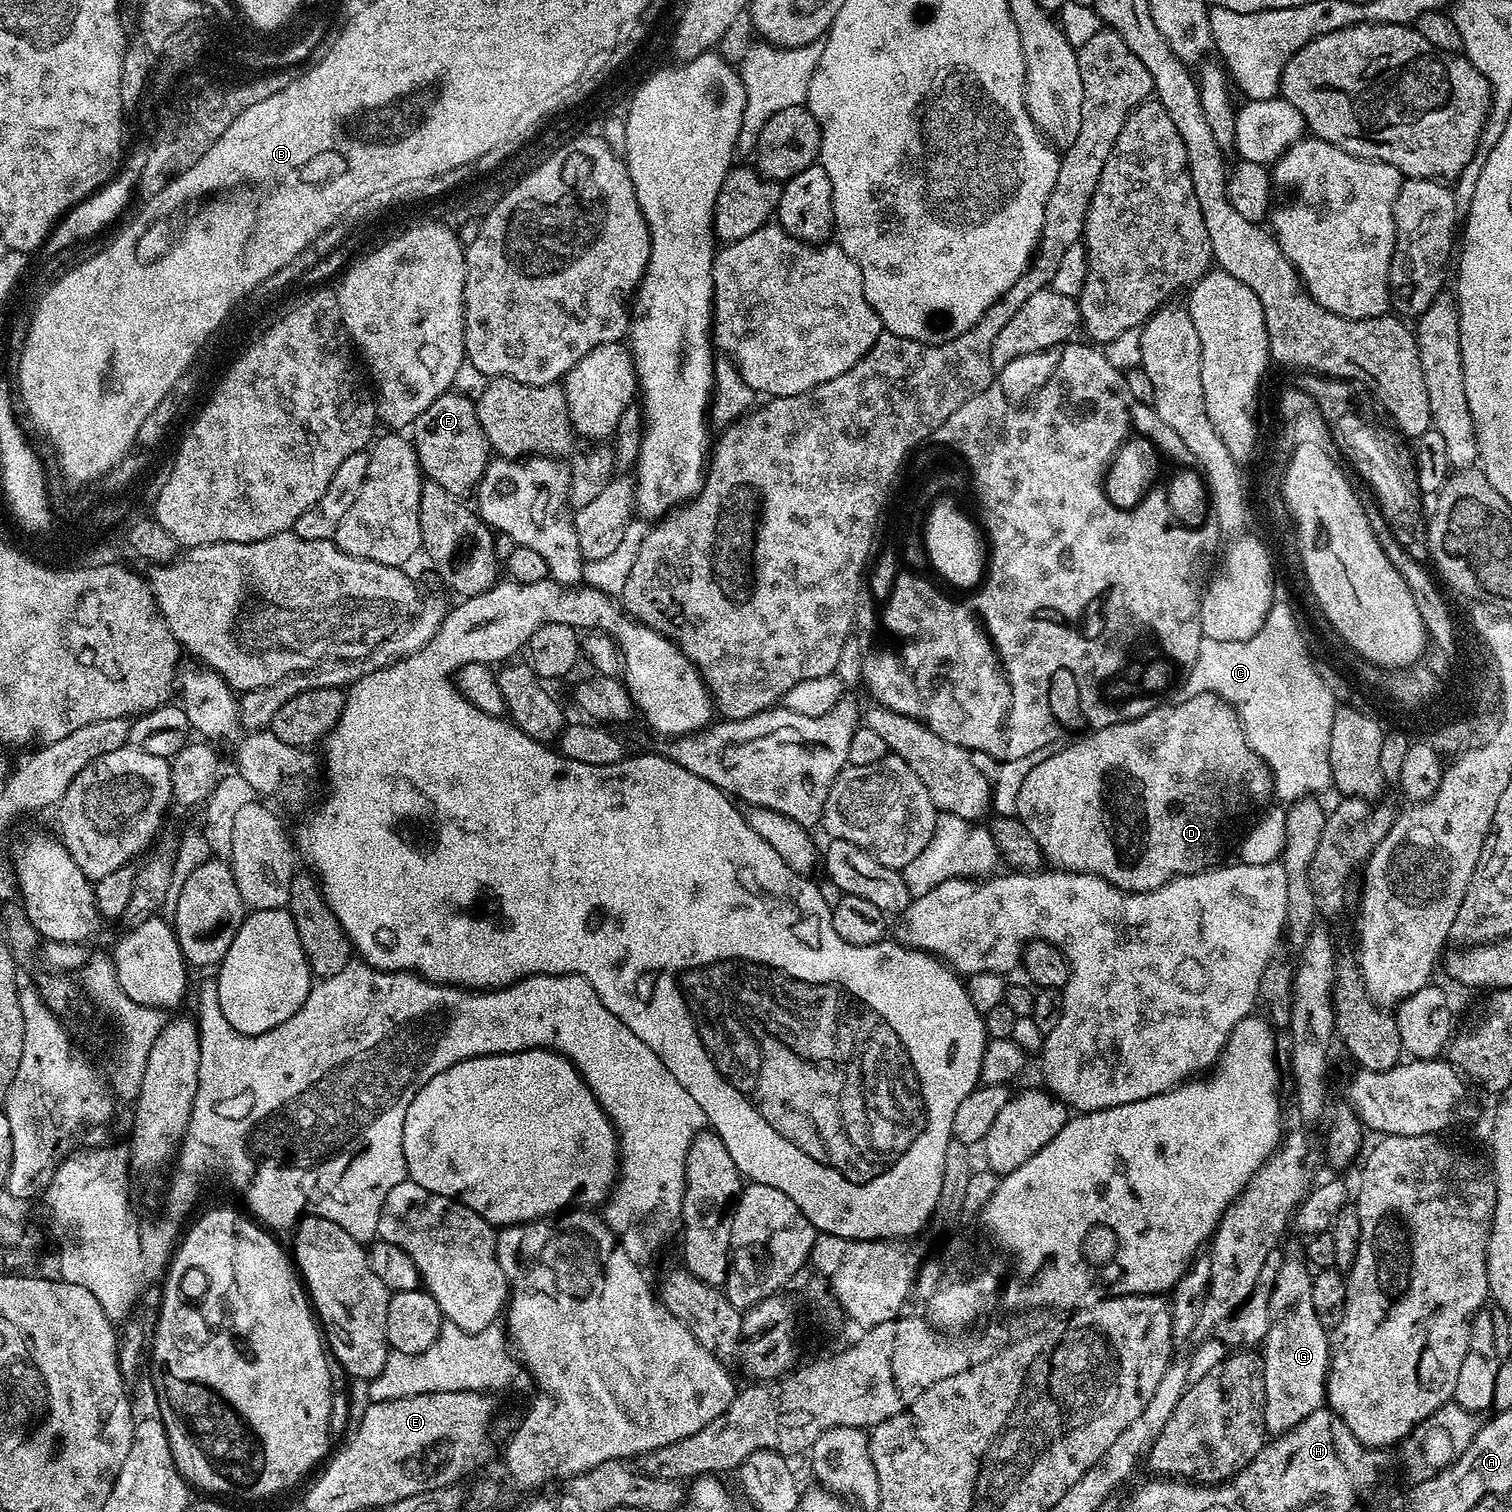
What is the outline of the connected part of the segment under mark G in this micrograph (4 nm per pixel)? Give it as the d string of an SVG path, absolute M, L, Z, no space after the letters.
M1285 1259L1278 1270L1268 1303L1268 1333L1262 1345L1264 1357L1264 1431L1273 1437L1289 1432L1302 1418L1325 1407L1324 1384L1328 1380L1330 1332L1314 1310L1312 1277L1303 1259Z

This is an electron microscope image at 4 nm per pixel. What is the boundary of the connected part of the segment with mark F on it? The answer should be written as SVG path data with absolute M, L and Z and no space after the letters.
M457 390L443 392L434 403L412 423L410 439L416 450L421 473L450 494L464 498L475 493L490 459L490 445L478 422L473 397L463 396Z

